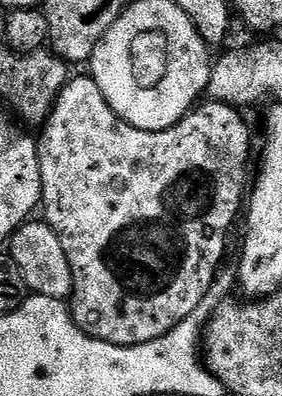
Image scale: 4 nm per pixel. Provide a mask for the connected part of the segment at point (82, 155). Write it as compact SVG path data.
M89 74L83 76L75 75L67 80L64 90L58 96L58 100L54 103L54 109L50 111L50 117L46 123L41 125L40 132L42 136L37 137L38 141L38 161L40 162L40 174L42 175L42 198L40 201L41 207L46 207L45 223L49 224L51 230L60 238L60 242L64 246L64 254L68 258L68 266L70 267L70 279L72 281L72 295L68 300L68 307L73 315L74 320L86 332L88 336L94 336L97 340L103 340L109 344L116 346L136 346L144 342L152 342L156 338L160 338L164 334L168 334L168 330L172 330L180 322L184 322L184 318L188 318L192 314L192 310L196 310L196 306L200 306L200 302L208 294L208 290L216 283L214 276L218 272L218 267L222 264L222 259L226 256L226 235L230 232L230 227L234 224L234 219L239 219L240 213L244 208L244 193L248 188L248 180L246 184L246 163L250 160L250 128L246 125L246 120L241 111L235 108L232 104L215 104L213 102L202 102L197 105L188 115L186 115L175 128L169 128L163 132L157 133L158 140L158 156L134 156L138 152L138 139L143 139L144 133L136 126L132 126L128 122L124 122L112 110L112 106L108 106L108 102L104 98L104 94L100 90L100 86L94 81L94 77Z

